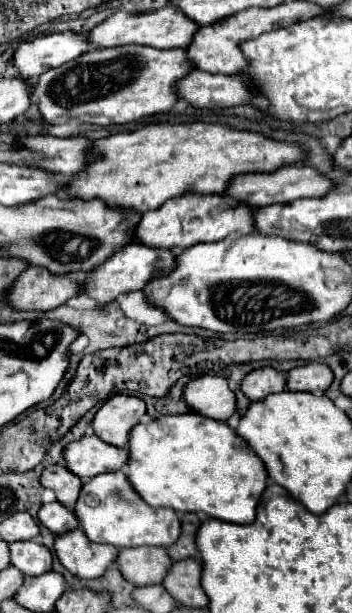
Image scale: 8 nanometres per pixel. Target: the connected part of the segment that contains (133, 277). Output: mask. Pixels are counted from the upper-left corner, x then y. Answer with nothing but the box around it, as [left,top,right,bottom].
[79,242,177,306]

